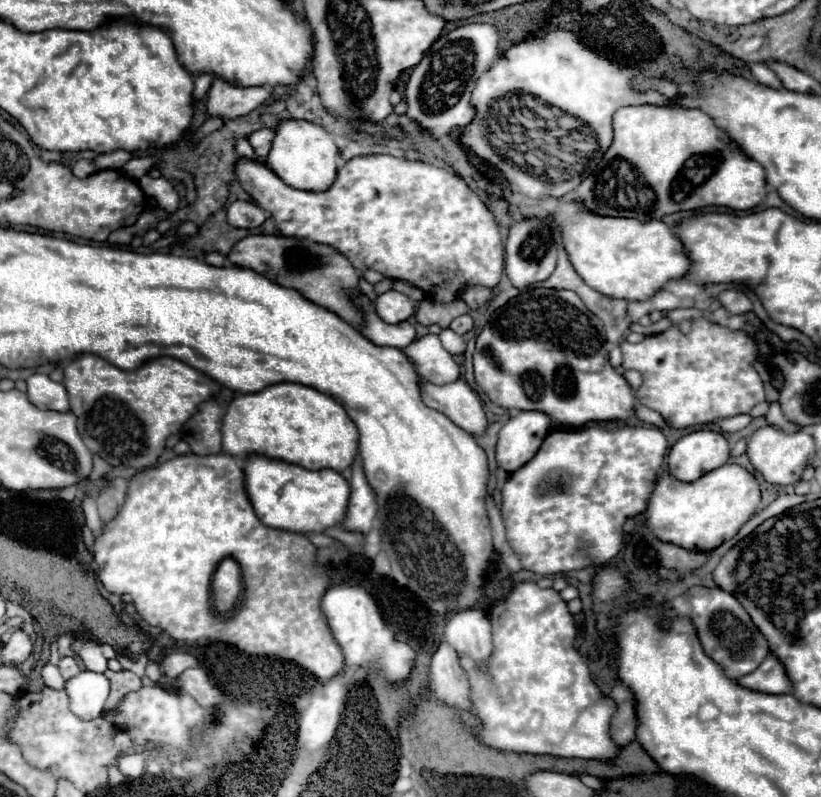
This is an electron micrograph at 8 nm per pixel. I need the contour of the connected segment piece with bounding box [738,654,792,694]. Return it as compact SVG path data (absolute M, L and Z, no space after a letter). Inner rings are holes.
M772 654L754 672L742 676L738 684L746 686L748 690L764 692L764 694L788 694L792 690L782 664Z

